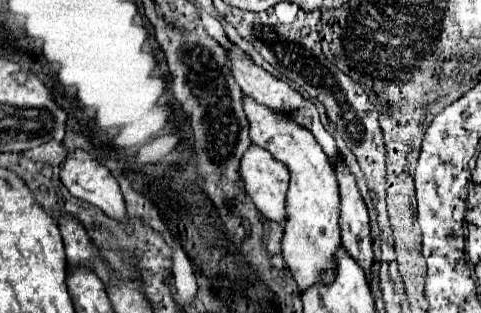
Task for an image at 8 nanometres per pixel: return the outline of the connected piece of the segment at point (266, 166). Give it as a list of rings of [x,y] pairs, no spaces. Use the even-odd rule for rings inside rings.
[[[250,146],[240,162],[240,176],[246,192],[260,212],[274,222],[286,218],[284,200],[288,190],[288,168],[270,156],[268,150]]]

